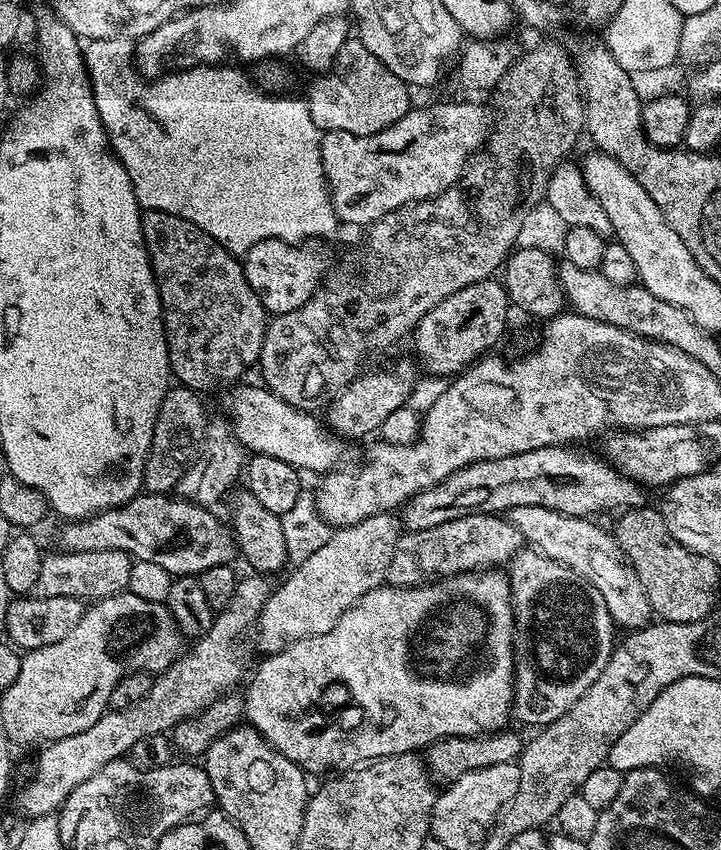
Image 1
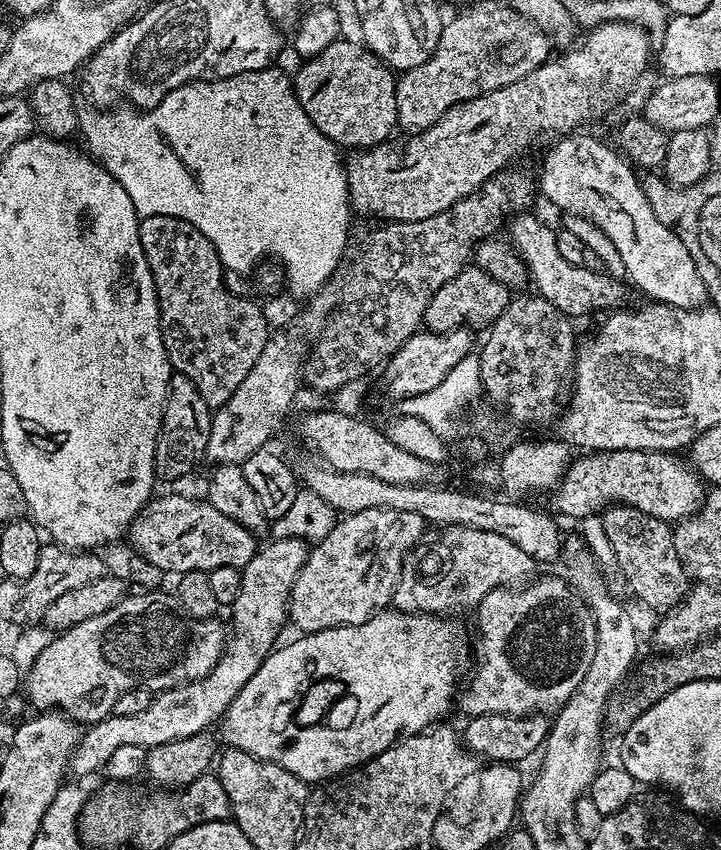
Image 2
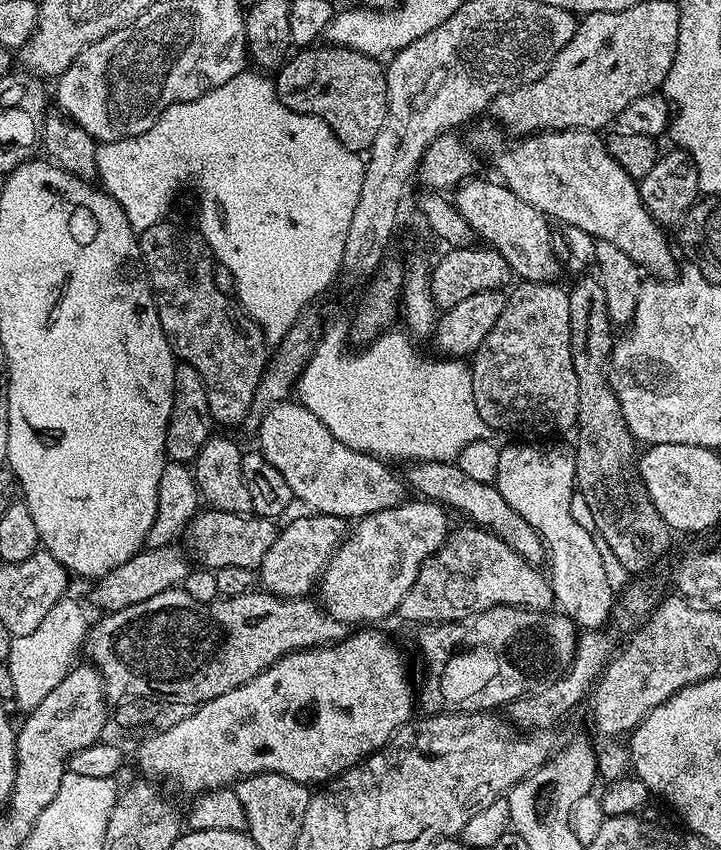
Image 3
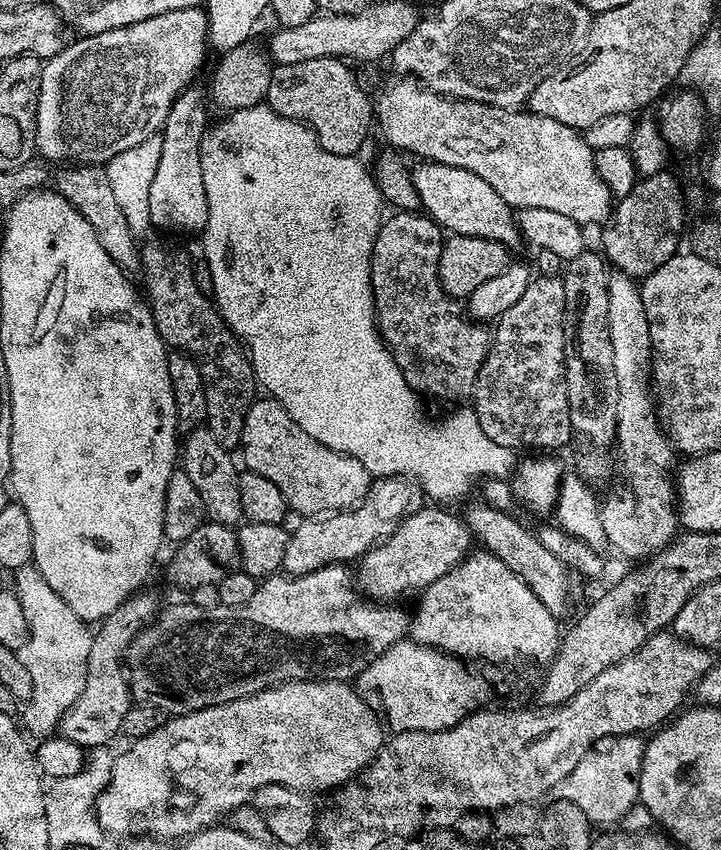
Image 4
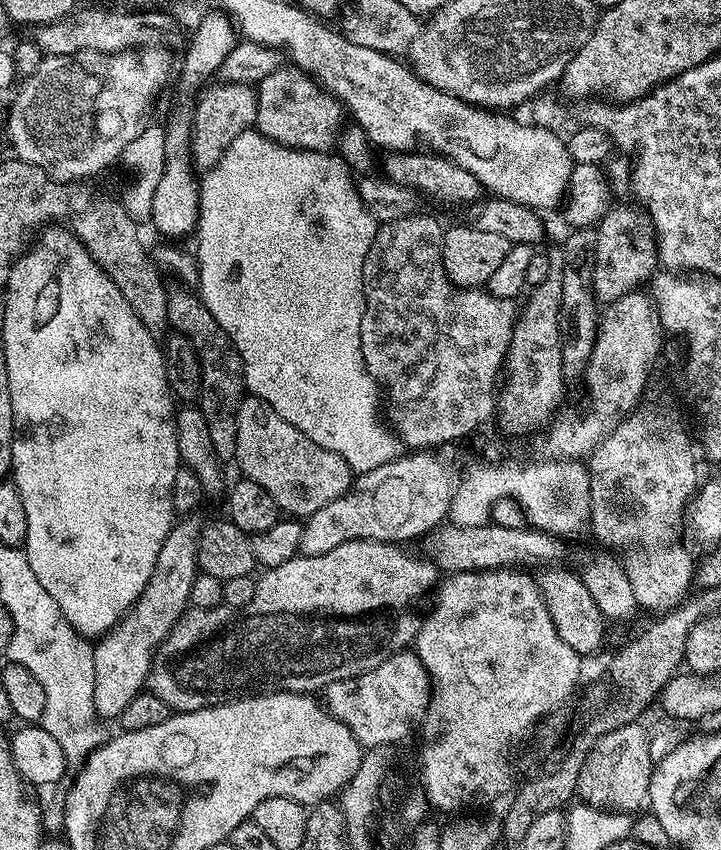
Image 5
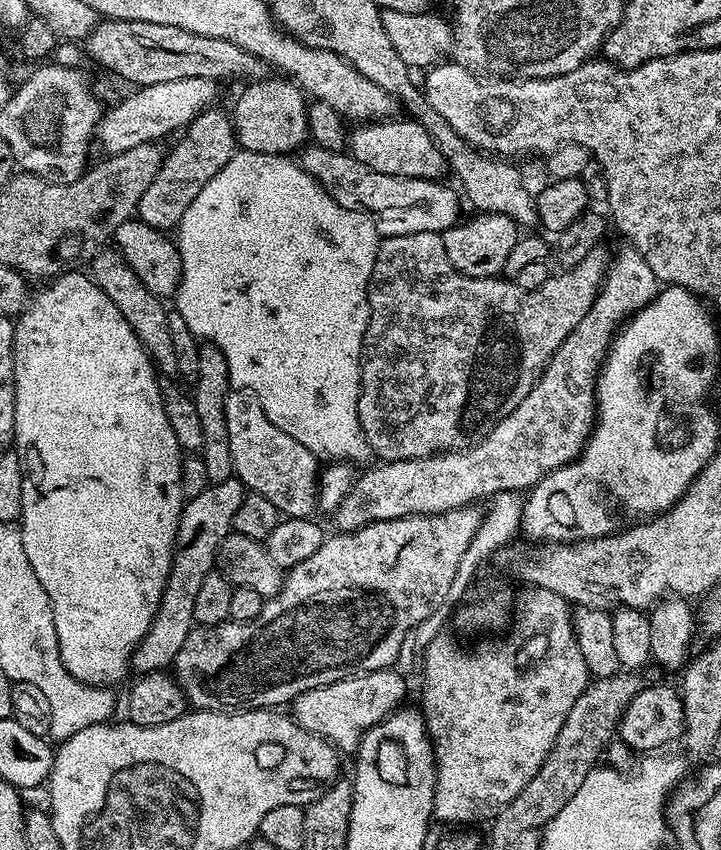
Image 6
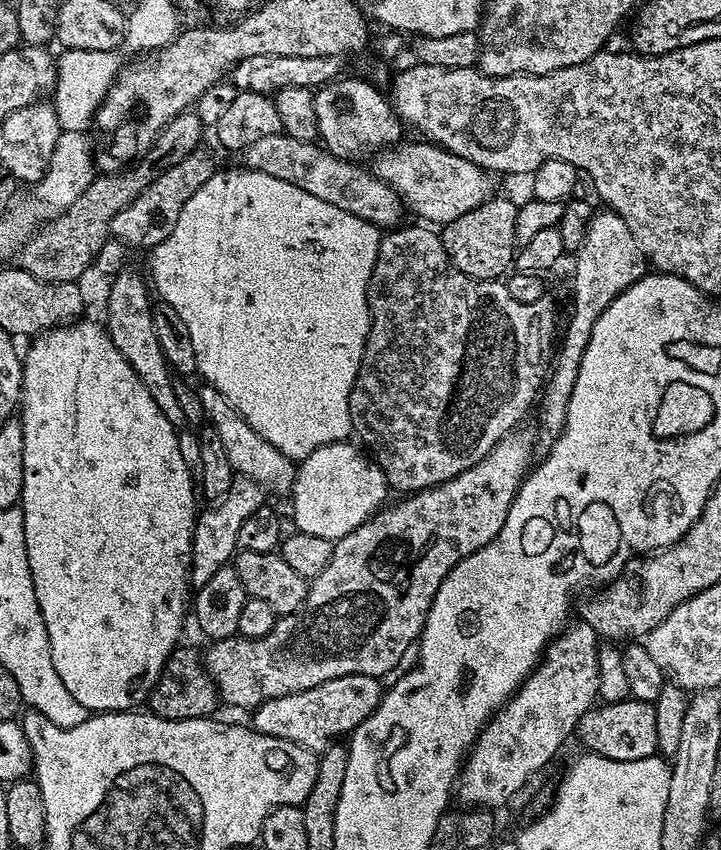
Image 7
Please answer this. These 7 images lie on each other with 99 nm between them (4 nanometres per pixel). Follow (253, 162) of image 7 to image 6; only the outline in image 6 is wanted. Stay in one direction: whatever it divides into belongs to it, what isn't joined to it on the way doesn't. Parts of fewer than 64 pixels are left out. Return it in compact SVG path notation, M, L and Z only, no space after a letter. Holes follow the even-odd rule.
M317 146L308 147L299 153L300 167L305 168L328 191L330 198L346 206L346 210L367 212L381 237L423 232L442 234L448 228L461 223L462 196L455 187L447 188L436 180L378 174L378 170L370 170L370 166L362 166L362 162L355 160L347 151L331 152Z

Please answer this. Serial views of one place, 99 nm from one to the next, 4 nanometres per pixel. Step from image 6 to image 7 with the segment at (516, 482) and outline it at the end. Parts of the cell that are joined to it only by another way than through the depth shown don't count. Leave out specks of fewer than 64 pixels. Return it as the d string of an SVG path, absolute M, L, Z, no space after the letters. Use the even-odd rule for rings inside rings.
M597 211L593 215L582 246L575 249L576 269L572 272L572 317L568 320L568 329L565 332L563 329L562 337L558 342L558 349L554 354L554 365L551 367L550 375L543 385L542 395L538 400L541 428L539 431L541 433L544 431L548 438L555 438L564 431L570 394L574 390L574 382L578 378L578 366L582 362L582 354L586 352L590 334L594 330L594 322L598 322L602 310L606 310L606 306L610 306L610 302L614 302L614 298L618 298L618 294L622 294L622 290L634 286L634 282L638 282L646 274L644 251L638 246L638 242L634 242L634 234L630 234L630 226L626 226L626 222L622 222L622 218L617 212L603 211Z

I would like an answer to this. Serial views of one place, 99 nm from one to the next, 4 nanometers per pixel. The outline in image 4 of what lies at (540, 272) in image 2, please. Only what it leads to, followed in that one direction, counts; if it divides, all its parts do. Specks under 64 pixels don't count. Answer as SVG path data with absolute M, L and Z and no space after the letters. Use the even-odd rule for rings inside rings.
M420 162L420 164L411 169L411 176L413 178L414 186L417 188L418 198L420 199L420 207L423 209L427 215L431 216L433 222L437 224L441 229L445 228L445 233L454 236L473 236L474 238L490 238L494 242L503 244L505 246L513 246L512 244L520 244L522 237L520 235L520 230L516 226L516 218L514 215L514 210L508 205L504 199L498 195L498 190L494 190L494 186L490 186L490 182L485 182L484 179L478 178L478 174L470 174L470 170L462 170L458 166L446 166L445 164L433 164L431 162Z

